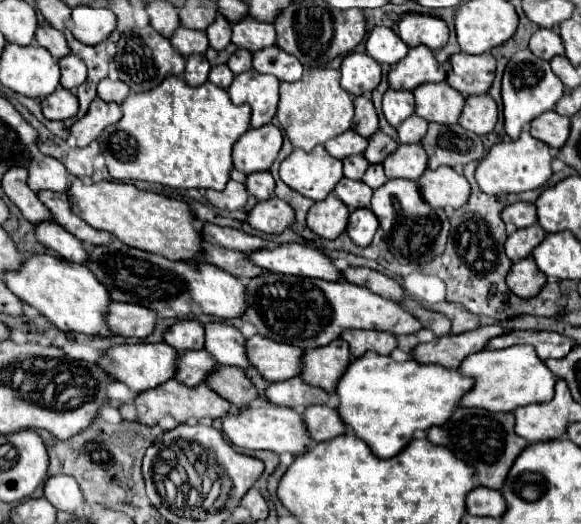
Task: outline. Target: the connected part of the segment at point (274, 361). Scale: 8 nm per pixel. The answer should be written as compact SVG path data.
M253 336L247 340L247 354L267 382L291 380L301 374L303 350L297 346L275 342L265 336Z

